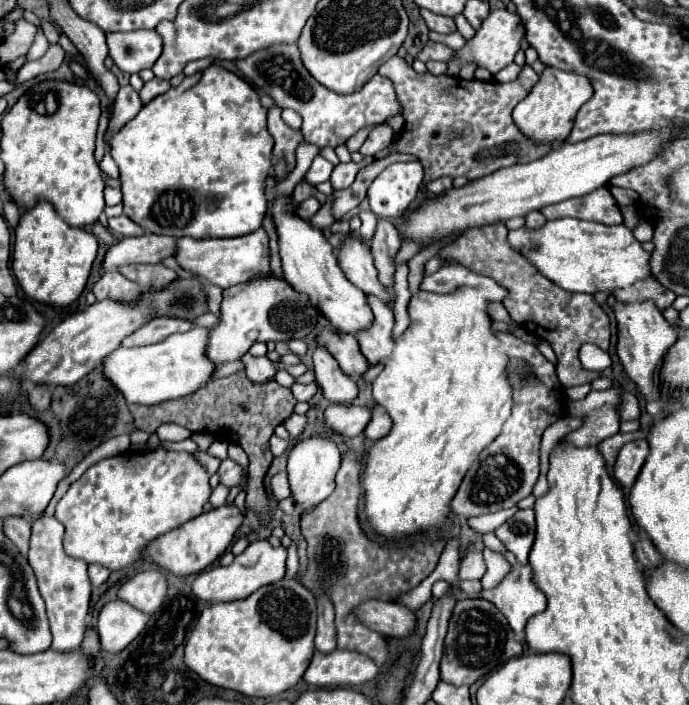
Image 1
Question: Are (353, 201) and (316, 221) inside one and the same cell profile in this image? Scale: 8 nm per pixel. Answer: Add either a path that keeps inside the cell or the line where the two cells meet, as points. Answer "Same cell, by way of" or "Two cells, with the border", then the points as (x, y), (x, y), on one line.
Two cells, with the border (333, 194), (333, 203), (331, 203), (331, 215), (333, 215), (333, 217), (336, 220)

